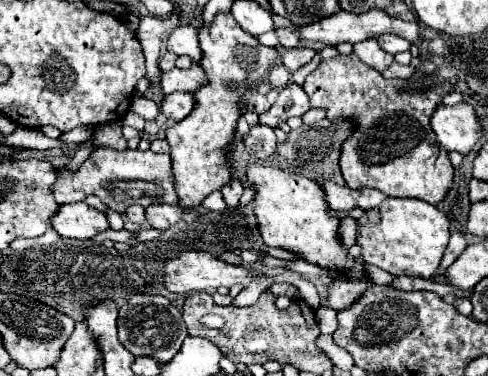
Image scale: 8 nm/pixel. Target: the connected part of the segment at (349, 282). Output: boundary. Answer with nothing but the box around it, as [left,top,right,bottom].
[247,164,373,312]

